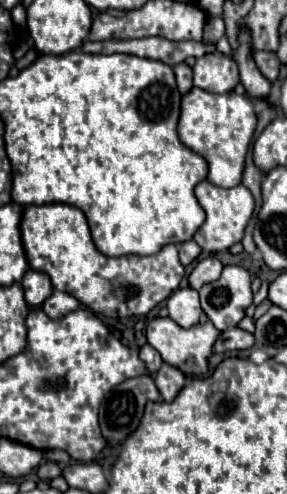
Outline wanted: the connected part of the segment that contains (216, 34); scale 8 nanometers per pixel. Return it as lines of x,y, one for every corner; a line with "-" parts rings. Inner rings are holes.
211,17
208,19
203,32
202,41
216,44
225,34
225,23
221,17

